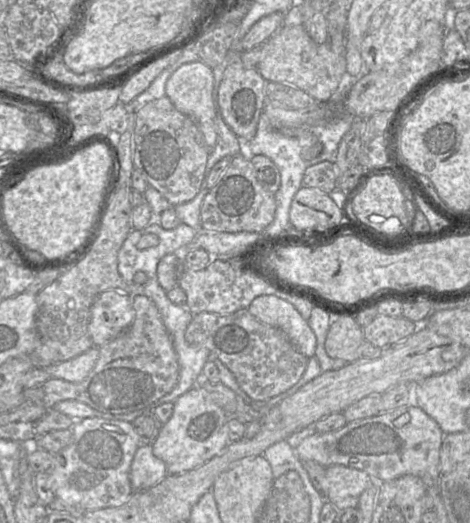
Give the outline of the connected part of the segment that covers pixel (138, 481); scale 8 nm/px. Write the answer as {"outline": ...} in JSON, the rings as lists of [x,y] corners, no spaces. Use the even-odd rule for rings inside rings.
{"outline":[[[152,445],[140,446],[137,449],[129,472],[134,492],[152,488],[167,475],[166,465],[154,455]]]}

